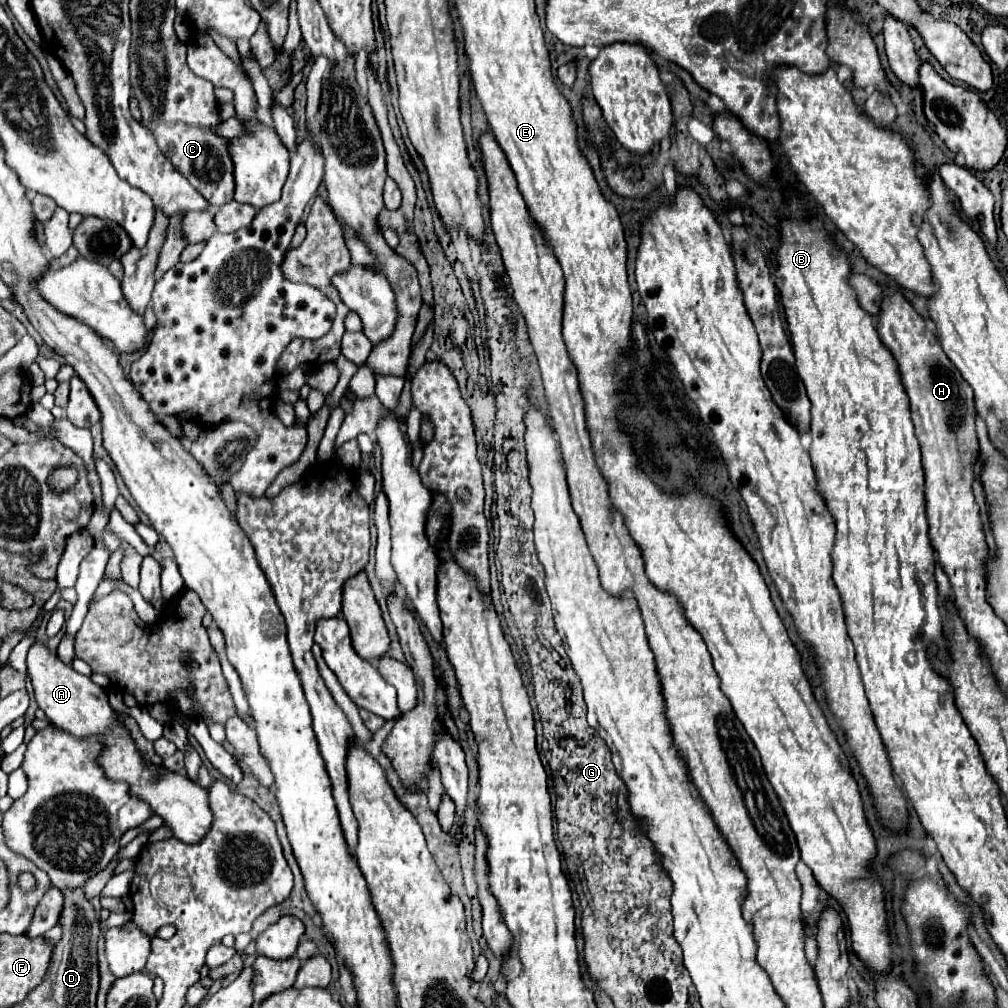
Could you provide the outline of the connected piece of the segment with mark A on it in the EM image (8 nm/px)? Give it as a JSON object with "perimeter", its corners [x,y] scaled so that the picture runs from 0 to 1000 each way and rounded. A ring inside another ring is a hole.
{"perimeter":[[[43,639],[31,641],[27,649],[27,665],[33,675],[37,698],[47,708],[53,720],[66,724],[74,732],[102,732],[102,742],[96,752],[96,758],[106,768],[106,772],[126,776],[130,790],[142,792],[150,800],[154,810],[160,810],[164,819],[170,821],[172,829],[182,833],[184,837],[193,837],[205,827],[211,813],[205,796],[205,784],[189,772],[164,762],[162,758],[152,758],[144,754],[130,732],[130,724],[118,714],[116,706],[108,698],[106,685],[94,681],[88,671],[82,671],[70,661],[63,659],[55,649],[49,649]]]}

